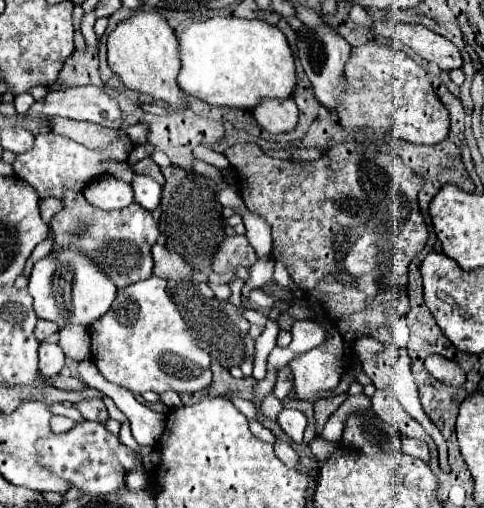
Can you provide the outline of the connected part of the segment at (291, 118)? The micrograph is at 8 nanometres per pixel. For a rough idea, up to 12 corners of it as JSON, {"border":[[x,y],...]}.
{"border":[[267,99],[253,109],[265,131],[295,129],[299,111],[293,99]]}

